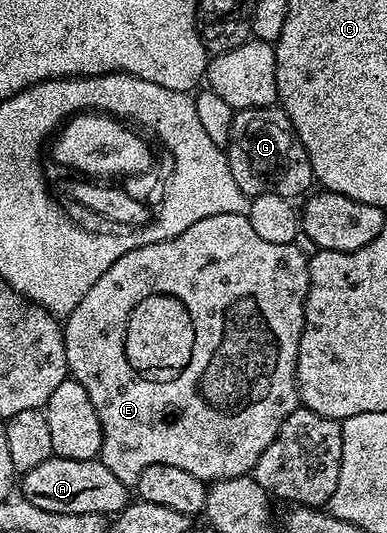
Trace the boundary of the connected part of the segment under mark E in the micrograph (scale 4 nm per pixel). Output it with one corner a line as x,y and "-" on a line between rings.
218,214
217,216
209,216
205,220
197,220
197,224
189,224
189,228
185,228
180,234
174,234
171,238
161,240
159,243
146,244
145,247
134,248
132,251
126,252
125,256
121,256
113,264
109,264
109,268
99,279
93,284
93,288
89,288
89,292
85,292
85,296
81,296
81,304
77,304
77,308
73,308
73,312
67,315
62,323
63,339
65,340
65,360
70,377
81,384
81,388
85,388
85,392
89,392
89,400
93,400
93,408
97,408
97,420
101,422
101,432
103,439
101,440
101,448
99,449
98,459
105,464
105,468
109,468
109,472
113,472
113,476
117,476
117,480
133,484
141,476
141,472
145,468
149,468
153,464
176,464
180,461
179,453
183,450
183,442
195,442
195,462
196,467
199,466
223,466
222,473
227,476
247,476
254,471
257,460
261,460
261,452
265,452
265,448
269,448
269,444
273,444
273,440
277,436
277,432
281,428
281,424
285,424
285,420
295,410
300,409
299,401
299,385
295,382
295,369
297,368
297,352
299,351
299,341
301,340
301,332
303,331
303,317
305,316
305,300
307,299
307,289
309,288
309,261
308,255
302,254
295,244
273,244
270,237
261,235
255,231
255,226
251,223
252,219
246,214

